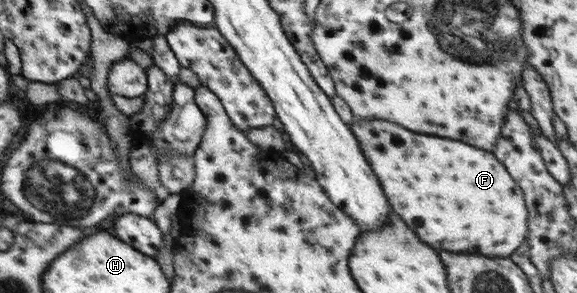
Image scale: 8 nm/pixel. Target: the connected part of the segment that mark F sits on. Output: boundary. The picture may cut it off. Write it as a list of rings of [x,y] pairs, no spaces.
[[[355,117],[352,129],[359,137],[360,148],[371,162],[371,168],[375,170],[384,192],[389,192],[393,210],[405,218],[405,224],[409,224],[409,228],[413,228],[431,248],[471,252],[486,257],[508,257],[519,250],[527,236],[524,192],[521,192],[519,182],[509,176],[505,166],[495,160],[491,152],[457,140],[415,134],[391,120],[380,118],[361,120]]]

